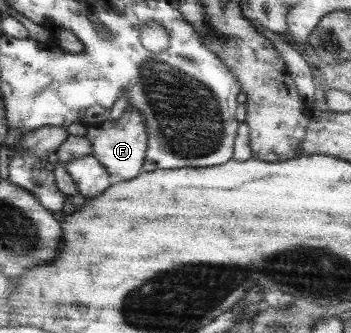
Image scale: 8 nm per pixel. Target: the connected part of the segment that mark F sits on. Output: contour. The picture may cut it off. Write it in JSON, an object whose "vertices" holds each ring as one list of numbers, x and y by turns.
{"vertices":[[127,106,116,120,97,120,94,124,86,124,83,137,90,141,90,154,107,170,109,175,119,175,123,180,133,179,140,171,145,159,147,132,145,122,139,111]]}

